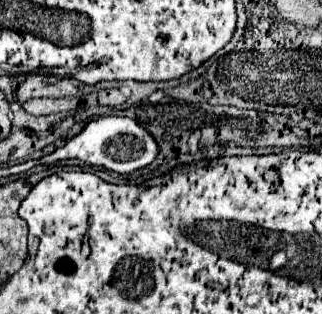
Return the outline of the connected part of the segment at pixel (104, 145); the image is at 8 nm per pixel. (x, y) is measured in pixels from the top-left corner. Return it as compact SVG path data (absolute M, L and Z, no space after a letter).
M101 116L101 118L91 120L65 146L57 148L53 154L41 158L39 162L51 164L51 162L67 160L67 158L77 158L91 166L103 166L117 174L129 174L133 170L139 170L139 168L145 168L147 164L151 164L155 160L155 156L157 156L157 144L155 144L153 136L145 128L141 128L135 120L123 118L123 116Z

